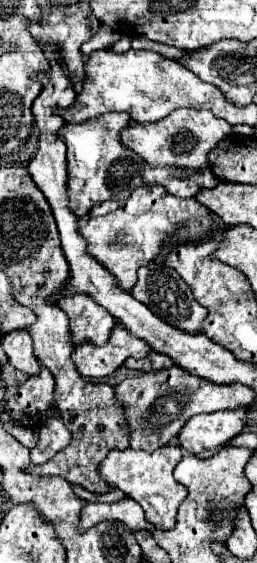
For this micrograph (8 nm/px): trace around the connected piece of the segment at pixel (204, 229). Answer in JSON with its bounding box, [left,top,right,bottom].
[80,186,214,292]

